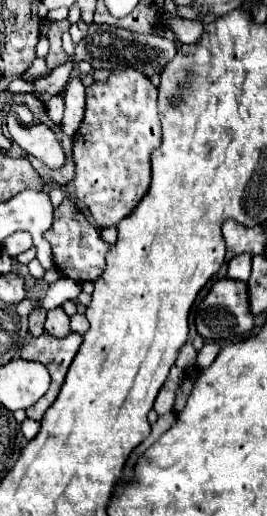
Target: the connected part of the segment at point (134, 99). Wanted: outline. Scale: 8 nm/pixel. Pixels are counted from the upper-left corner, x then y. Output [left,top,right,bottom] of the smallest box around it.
[64,69,162,227]

